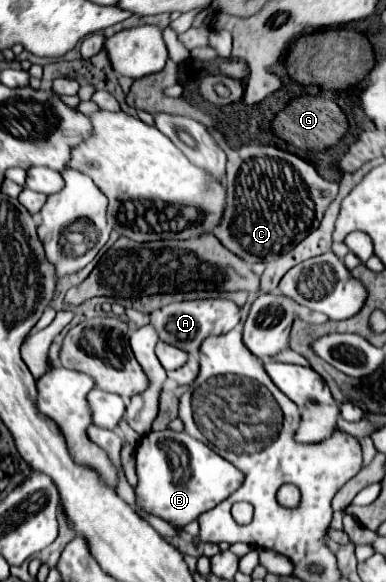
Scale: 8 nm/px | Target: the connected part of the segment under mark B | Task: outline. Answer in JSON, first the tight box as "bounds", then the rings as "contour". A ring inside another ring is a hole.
{"bounds":[136,429,242,525],"contour":[[[172,429],[150,431],[140,439],[136,449],[136,473],[138,505],[174,525],[186,525],[198,519],[204,511],[210,511],[230,497],[230,493],[234,493],[234,489],[238,489],[242,483],[242,473],[238,473],[234,465],[230,465],[202,441],[192,439],[186,431],[176,433]],[[172,455],[178,455],[180,465],[174,465]]]}

